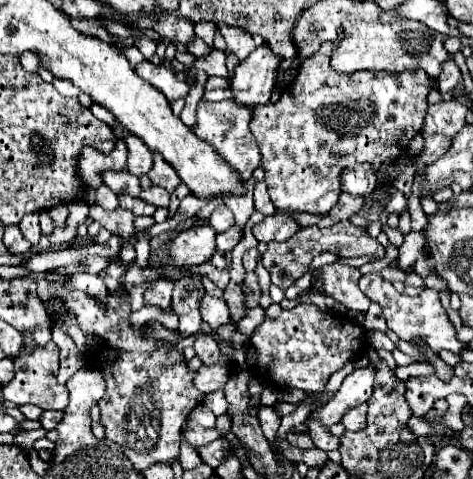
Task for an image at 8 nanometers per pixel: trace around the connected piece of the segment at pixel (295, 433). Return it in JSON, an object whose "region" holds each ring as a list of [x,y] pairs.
{"region":[[[306,425],[292,427],[292,429],[286,433],[286,441],[292,443],[292,445],[296,445],[296,447],[300,447],[300,449],[312,449],[312,447],[314,447],[314,443],[312,443],[312,439],[310,439],[310,435],[308,435]]]}

